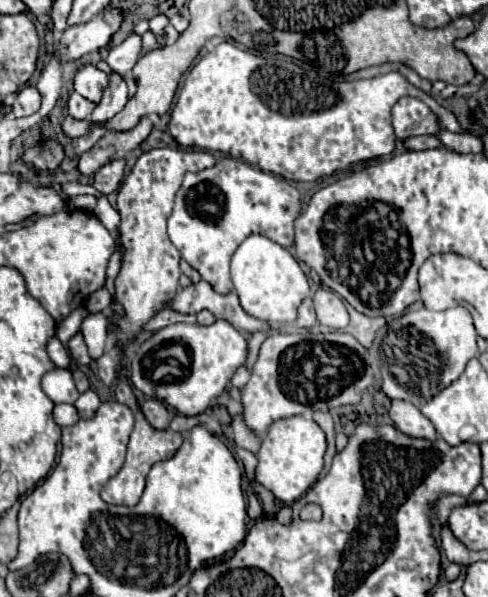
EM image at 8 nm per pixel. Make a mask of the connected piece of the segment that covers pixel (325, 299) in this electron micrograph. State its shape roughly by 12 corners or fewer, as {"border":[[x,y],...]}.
{"border":[[331,289],[313,295],[321,325],[345,329],[349,313]]}

